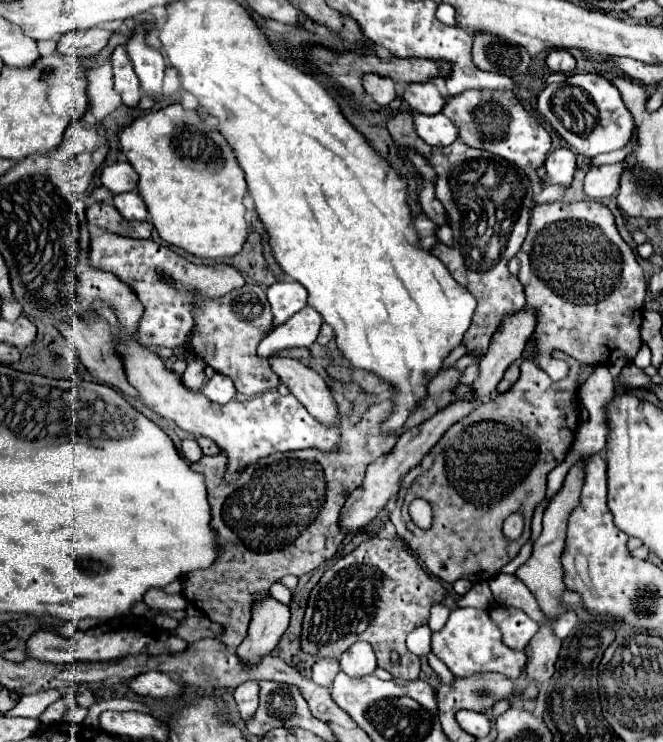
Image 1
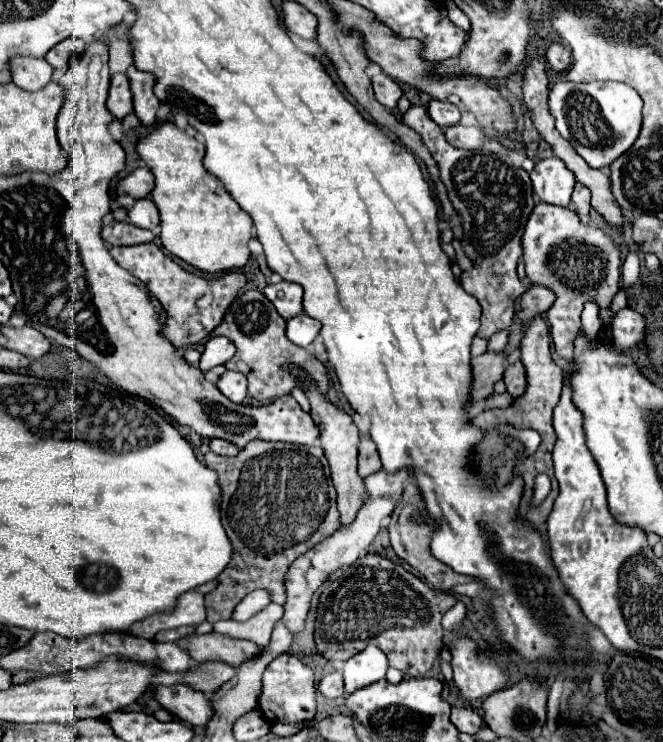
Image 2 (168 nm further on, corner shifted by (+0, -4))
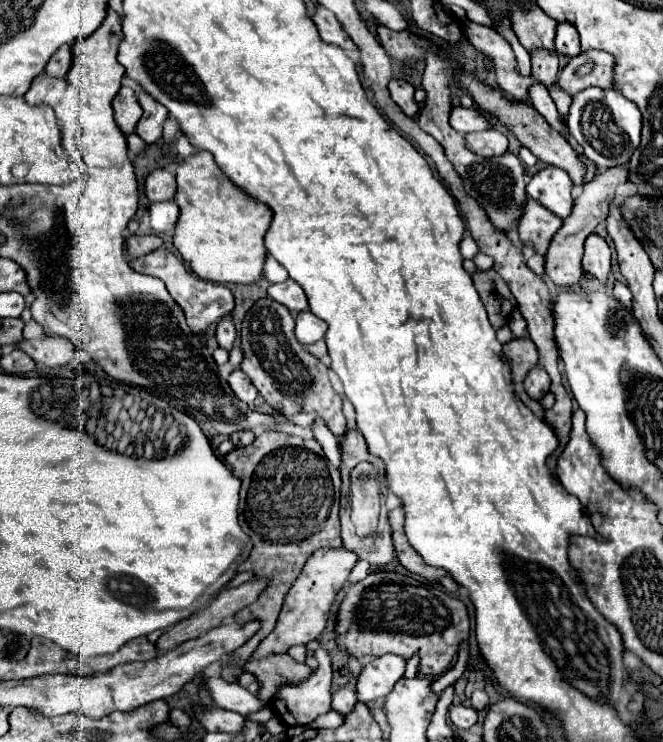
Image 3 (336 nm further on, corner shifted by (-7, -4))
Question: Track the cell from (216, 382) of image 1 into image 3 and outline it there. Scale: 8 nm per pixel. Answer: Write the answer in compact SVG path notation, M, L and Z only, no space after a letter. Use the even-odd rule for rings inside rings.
M241 370L231 372L229 378L227 378L227 382L229 382L231 390L235 392L235 396L237 396L239 400L243 400L245 404L253 404L253 400L259 396L259 392L257 392L257 388L253 386L253 382L251 382Z

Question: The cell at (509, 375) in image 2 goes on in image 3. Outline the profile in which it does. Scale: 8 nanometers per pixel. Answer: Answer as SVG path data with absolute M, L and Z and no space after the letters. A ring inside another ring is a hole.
M535 366L535 368L527 374L527 380L523 382L523 386L525 386L525 392L529 394L529 398L541 400L541 398L549 392L551 378L549 378L549 374L547 374L543 368Z

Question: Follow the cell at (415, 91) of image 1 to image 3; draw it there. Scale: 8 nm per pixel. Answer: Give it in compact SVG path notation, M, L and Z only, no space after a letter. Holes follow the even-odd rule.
M457 106L451 110L451 126L459 134L481 132L481 130L493 128L491 120L483 112L479 112L477 108L463 108L463 106Z

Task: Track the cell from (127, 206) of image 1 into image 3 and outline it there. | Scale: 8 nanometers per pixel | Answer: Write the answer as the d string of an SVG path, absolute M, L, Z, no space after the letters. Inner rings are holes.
M173 200L171 202L151 204L149 214L151 214L151 228L155 232L173 234L175 224L177 224L177 218L179 218L179 206Z

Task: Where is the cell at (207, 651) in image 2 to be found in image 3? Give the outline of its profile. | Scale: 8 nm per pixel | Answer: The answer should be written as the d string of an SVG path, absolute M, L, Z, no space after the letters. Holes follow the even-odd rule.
M289 654L271 656L271 660L247 660L245 670L255 674L263 684L263 692L259 692L263 700L271 700L285 684L299 684L313 674L307 664L295 662Z

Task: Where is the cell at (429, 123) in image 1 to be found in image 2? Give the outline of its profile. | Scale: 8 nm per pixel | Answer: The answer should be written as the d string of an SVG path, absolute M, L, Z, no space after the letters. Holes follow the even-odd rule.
M446 126L444 136L454 148L478 148L484 144L484 132L478 126Z

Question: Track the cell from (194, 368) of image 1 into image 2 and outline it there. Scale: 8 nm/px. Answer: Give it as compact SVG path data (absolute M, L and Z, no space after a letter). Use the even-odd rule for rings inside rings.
M216 336L216 338L208 338L206 342L206 350L200 358L200 370L202 372L208 372L212 370L214 366L220 366L220 364L226 364L226 360L230 360L234 356L234 344L228 340L228 338L222 338L222 336Z

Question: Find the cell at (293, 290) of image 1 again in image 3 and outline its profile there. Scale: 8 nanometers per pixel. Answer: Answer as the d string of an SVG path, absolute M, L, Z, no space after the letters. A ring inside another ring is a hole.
M287 278L281 284L271 284L269 286L269 296L273 300L277 300L279 304L287 306L291 312L301 312L301 310L309 308L303 288L295 280L291 280L291 278Z

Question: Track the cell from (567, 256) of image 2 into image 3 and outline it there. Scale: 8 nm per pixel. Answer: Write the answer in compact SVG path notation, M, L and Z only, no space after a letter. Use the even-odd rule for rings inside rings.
M529 196L523 206L523 214L519 218L519 236L521 240L531 242L539 254L545 254L545 250L549 248L551 236L557 232L561 222L563 220L559 220L557 216L551 216L551 212L547 212L537 200Z

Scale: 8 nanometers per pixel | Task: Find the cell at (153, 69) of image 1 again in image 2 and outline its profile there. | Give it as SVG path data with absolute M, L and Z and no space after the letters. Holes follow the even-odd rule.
M134 64L128 68L128 78L130 78L130 88L134 94L134 112L142 120L142 124L150 126L156 122L156 110L160 106L158 98L154 96L154 84L156 76L150 76L148 72L136 70Z

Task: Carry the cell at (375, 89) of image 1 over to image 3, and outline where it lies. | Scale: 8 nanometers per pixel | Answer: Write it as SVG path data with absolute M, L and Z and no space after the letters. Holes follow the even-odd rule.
M393 78L391 84L389 84L389 92L391 92L391 98L397 102L397 106L407 114L407 116L417 116L419 112L419 104L415 102L413 94L415 94L415 88L403 80L403 78Z

